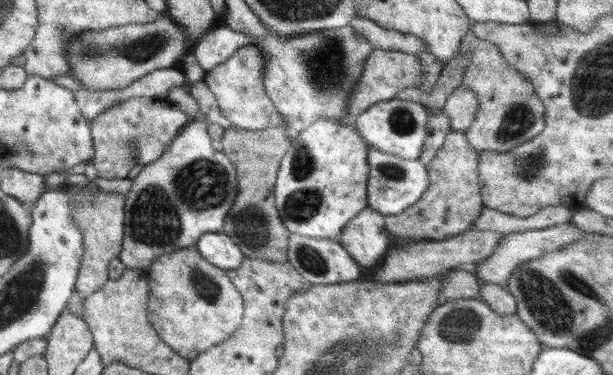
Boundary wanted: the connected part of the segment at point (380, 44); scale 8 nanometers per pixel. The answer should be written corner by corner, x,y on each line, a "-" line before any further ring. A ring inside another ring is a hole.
355,17
348,26
353,27
357,34
363,35
373,49
401,51
415,56
426,52
426,44
419,37
392,28
384,29
371,19

